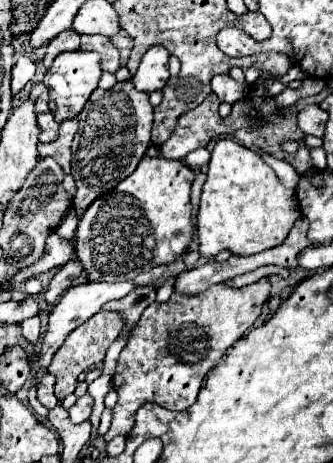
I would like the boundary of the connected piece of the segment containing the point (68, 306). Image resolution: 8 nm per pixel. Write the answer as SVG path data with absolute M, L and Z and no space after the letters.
M88 281L88 283L82 283L82 285L74 285L70 287L62 299L56 303L56 307L52 309L50 313L50 321L48 321L48 331L44 335L44 343L42 343L42 349L40 349L40 363L42 367L48 367L50 361L52 361L52 355L56 353L56 349L64 343L66 335L76 329L80 323L84 323L86 319L90 319L94 313L98 313L102 309L102 305L106 301L112 301L112 299L122 299L124 295L128 295L130 291L134 291L136 285L134 283L128 283L128 281L122 281L122 283L98 283L98 281Z

